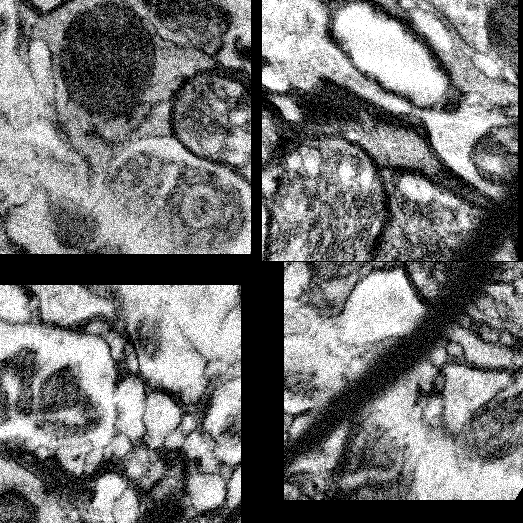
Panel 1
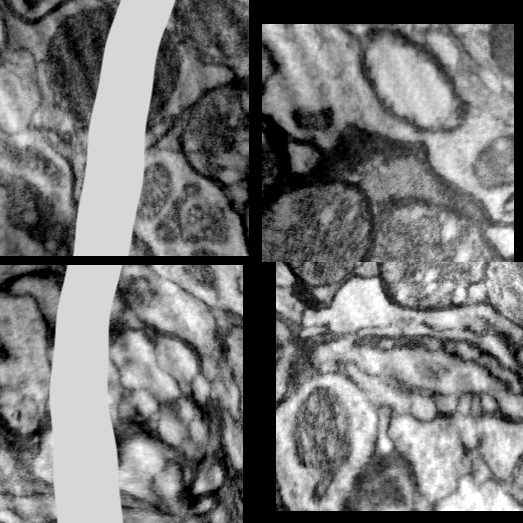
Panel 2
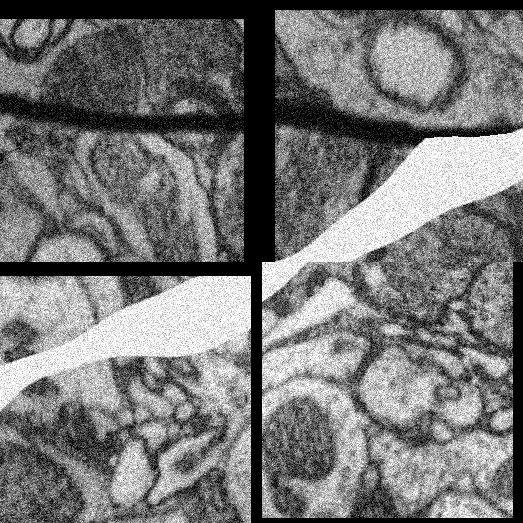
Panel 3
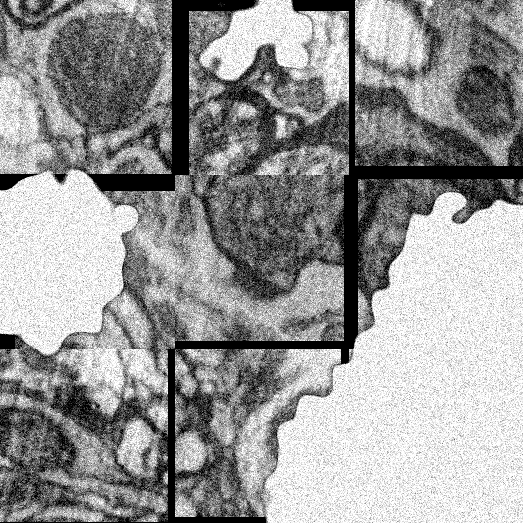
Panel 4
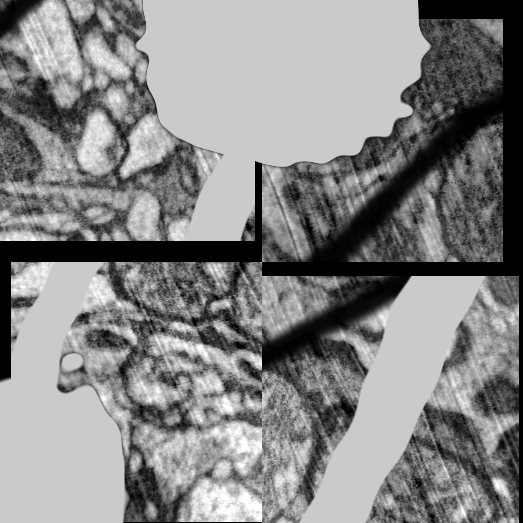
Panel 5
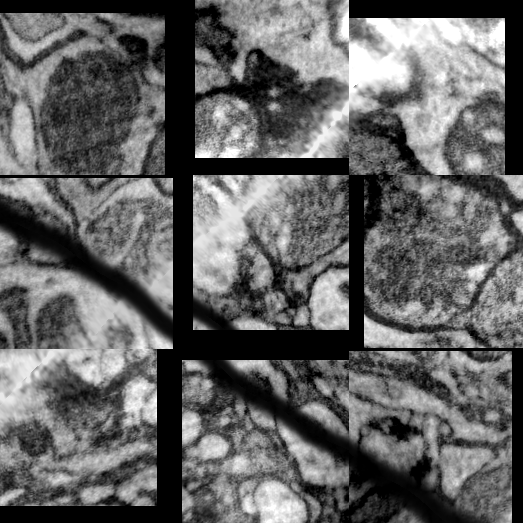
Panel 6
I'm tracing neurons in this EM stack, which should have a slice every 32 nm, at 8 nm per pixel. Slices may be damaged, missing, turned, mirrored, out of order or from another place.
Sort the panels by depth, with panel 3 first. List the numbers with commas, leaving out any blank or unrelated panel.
3, 5, 4, 2, 1, 6

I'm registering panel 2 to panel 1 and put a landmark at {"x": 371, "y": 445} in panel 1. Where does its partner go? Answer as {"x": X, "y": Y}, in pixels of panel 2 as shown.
{"x": 377, "y": 486}

